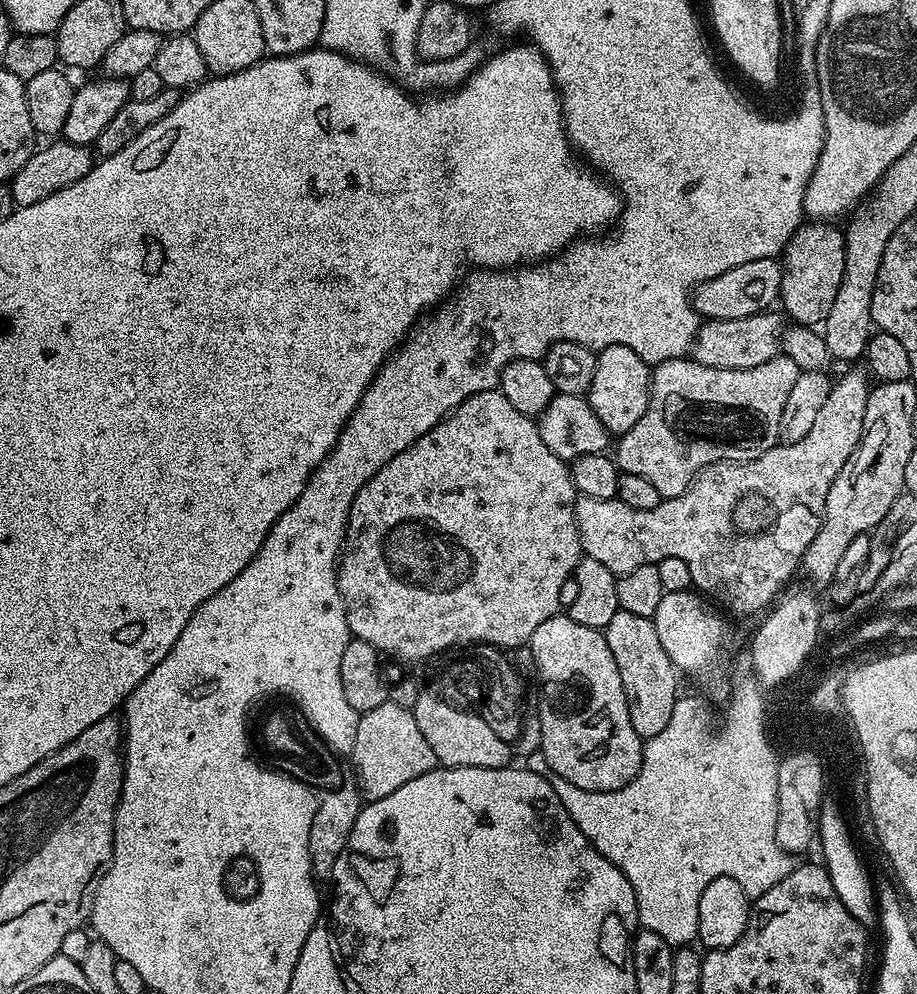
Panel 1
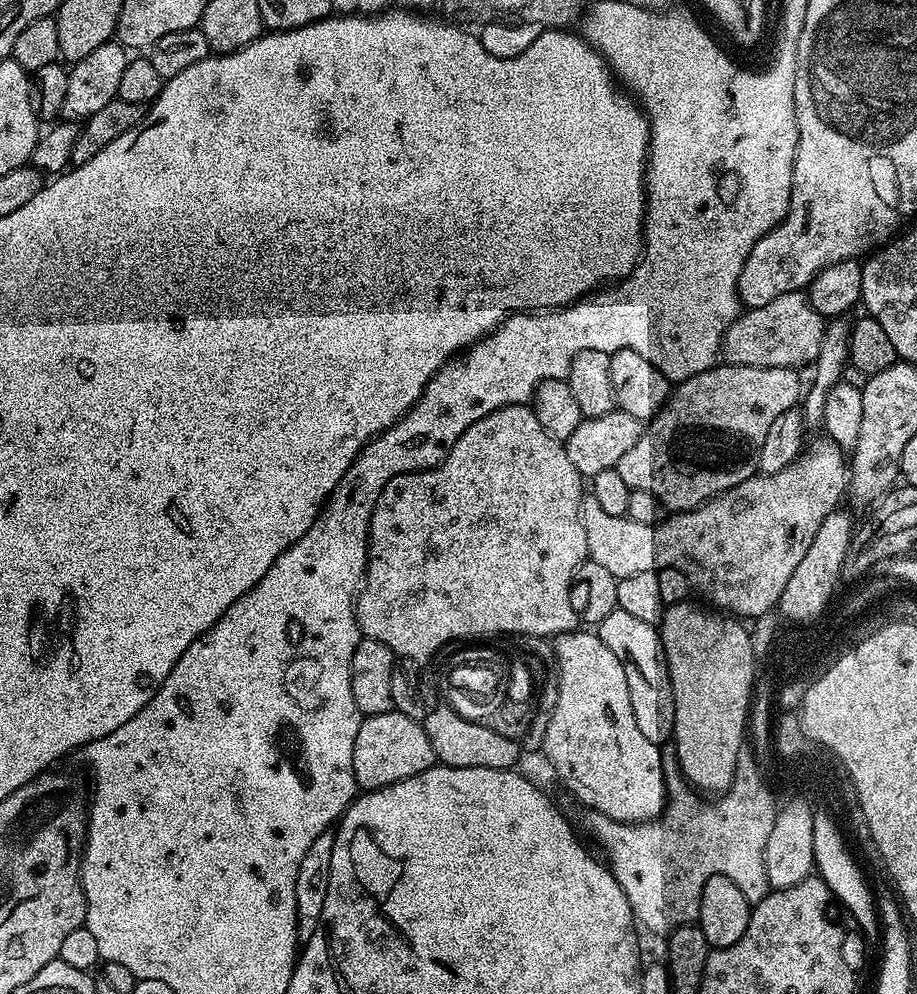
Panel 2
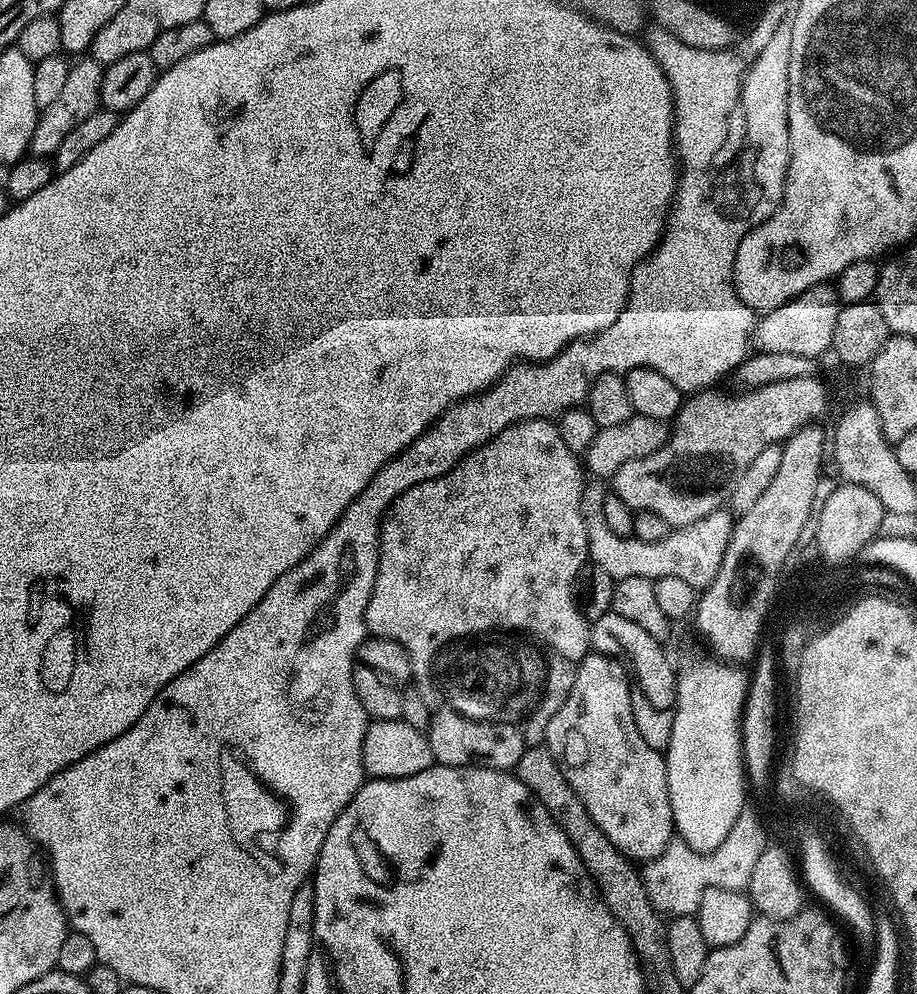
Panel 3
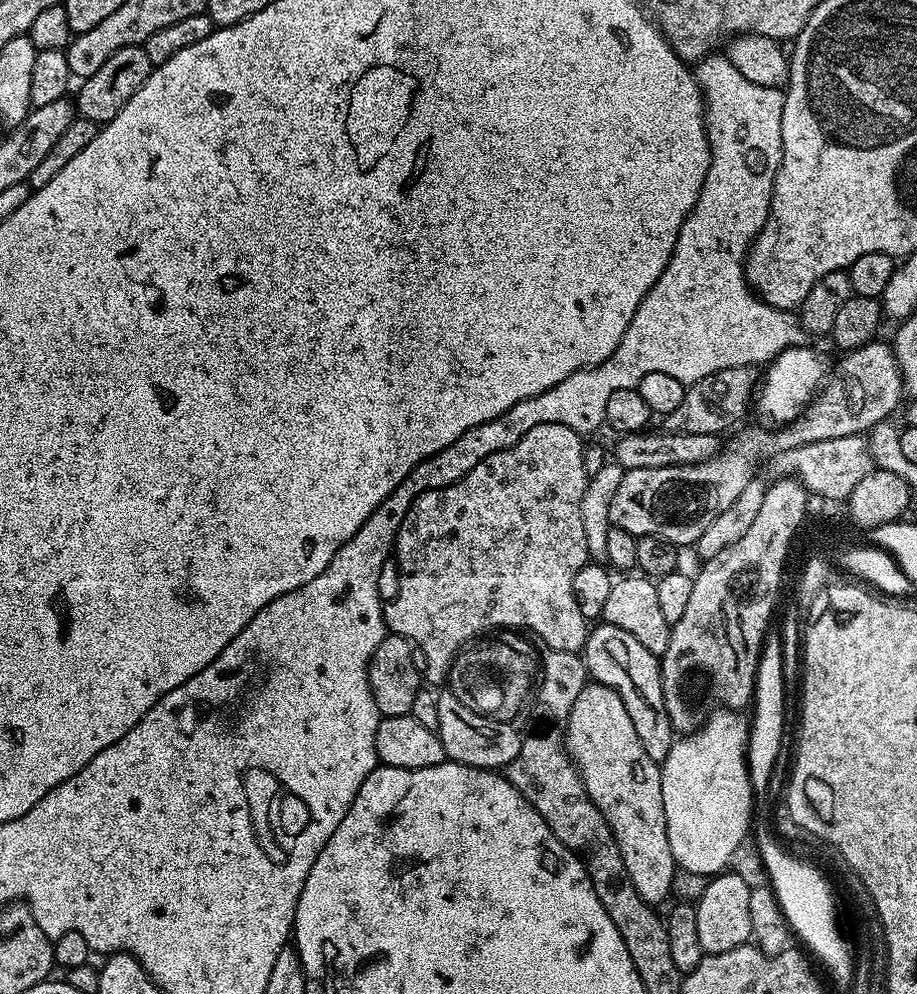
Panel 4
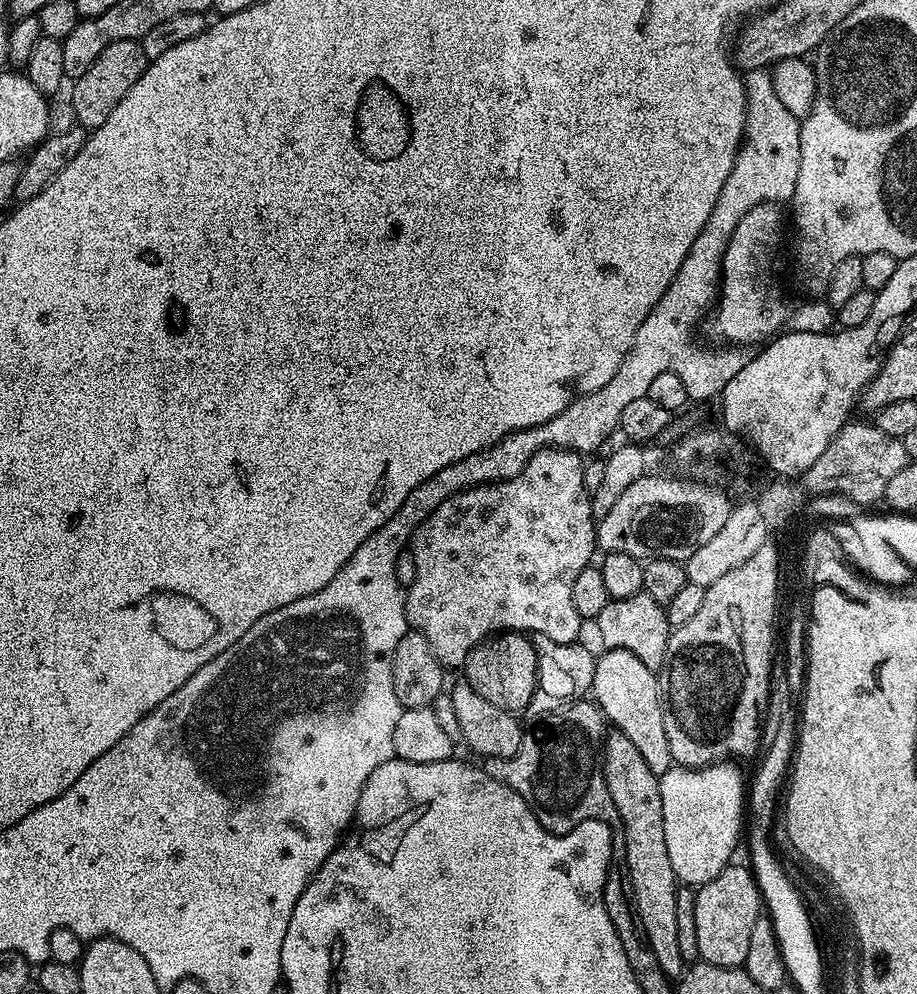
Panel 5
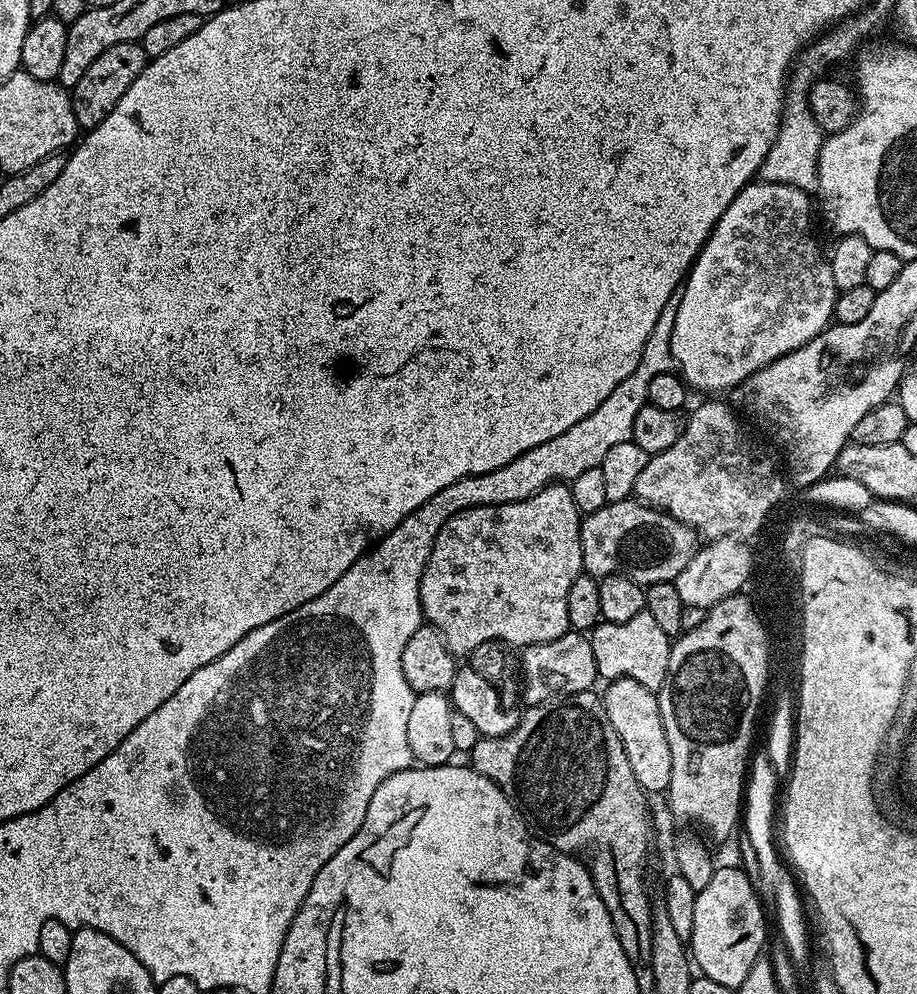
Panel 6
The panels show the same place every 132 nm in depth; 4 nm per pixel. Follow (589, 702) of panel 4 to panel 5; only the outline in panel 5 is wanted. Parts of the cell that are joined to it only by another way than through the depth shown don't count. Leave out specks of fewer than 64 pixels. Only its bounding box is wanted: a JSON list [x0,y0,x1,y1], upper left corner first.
[604,730,686,978]

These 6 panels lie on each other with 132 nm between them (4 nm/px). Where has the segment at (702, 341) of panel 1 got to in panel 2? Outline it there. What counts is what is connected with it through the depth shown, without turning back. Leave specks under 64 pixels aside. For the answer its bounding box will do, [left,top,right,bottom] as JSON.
[723,291,825,370]

